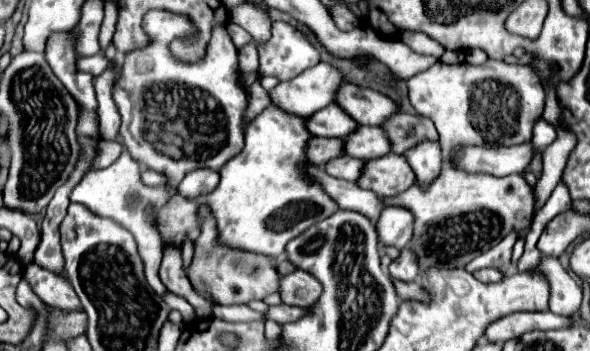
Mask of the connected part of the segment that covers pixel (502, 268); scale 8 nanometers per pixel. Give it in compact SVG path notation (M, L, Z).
M514 232L508 234L498 246L490 248L488 252L484 252L484 254L480 254L478 258L474 258L472 262L468 262L468 264L466 264L466 270L468 270L468 272L476 272L476 270L482 270L482 268L490 266L490 268L496 268L498 272L508 274L508 270L510 270L510 266L512 266L512 262L510 262L510 258L512 258L512 246L514 246L516 238L518 238L518 236L516 236Z

